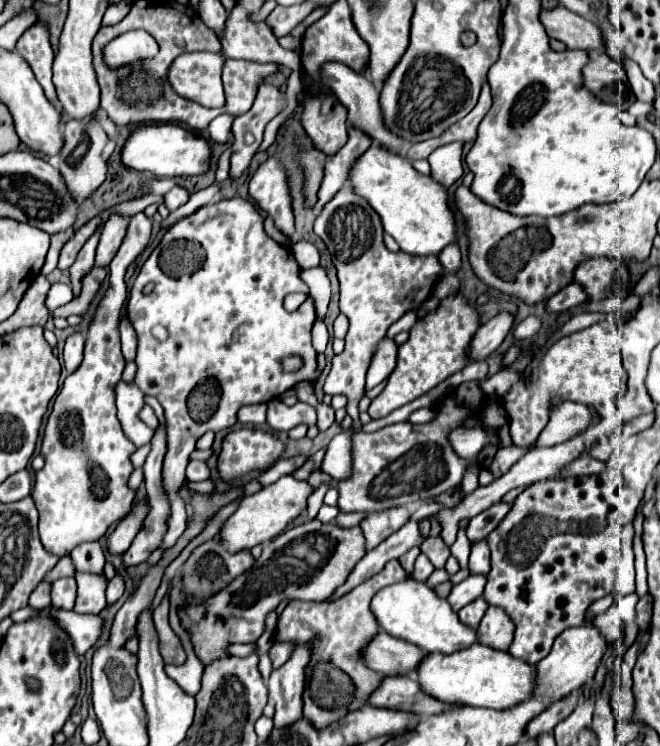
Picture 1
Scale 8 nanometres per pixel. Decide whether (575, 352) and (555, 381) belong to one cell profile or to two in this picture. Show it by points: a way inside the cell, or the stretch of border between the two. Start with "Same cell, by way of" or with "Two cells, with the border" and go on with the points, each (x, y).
Same cell, by way of (559, 370)

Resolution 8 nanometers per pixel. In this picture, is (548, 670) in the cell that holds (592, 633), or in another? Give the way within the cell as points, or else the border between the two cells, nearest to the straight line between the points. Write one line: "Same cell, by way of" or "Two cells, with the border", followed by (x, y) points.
Same cell, by way of (553, 672)

